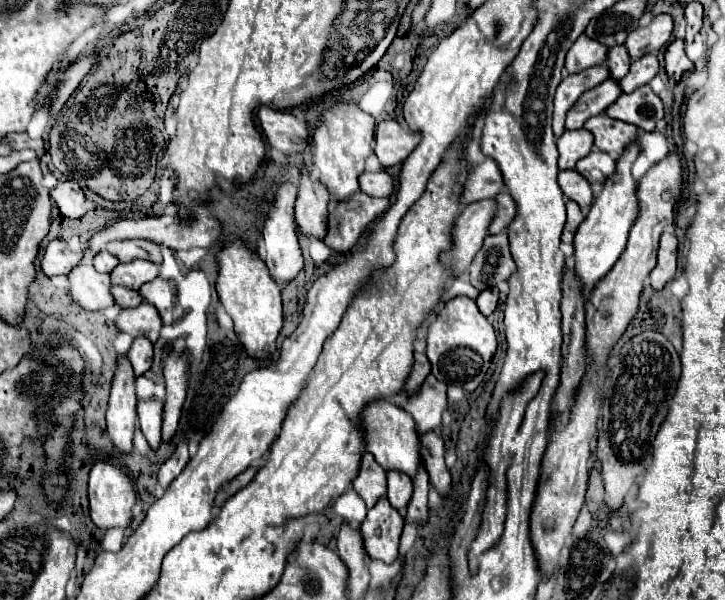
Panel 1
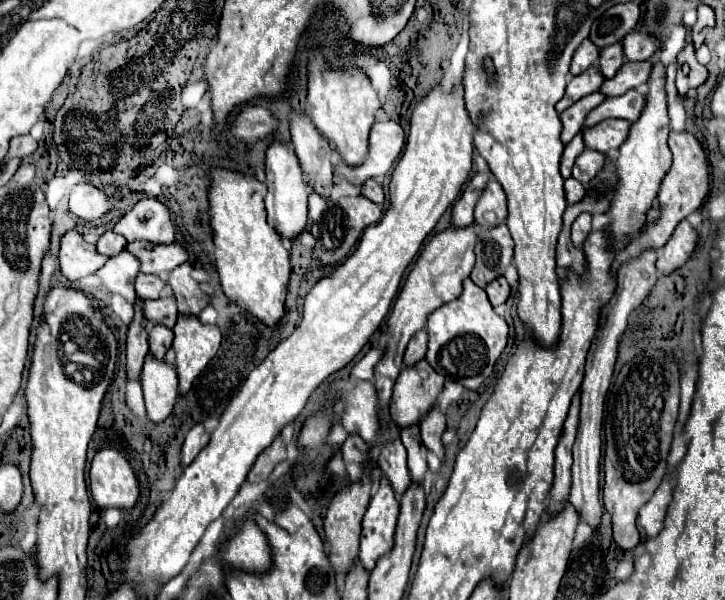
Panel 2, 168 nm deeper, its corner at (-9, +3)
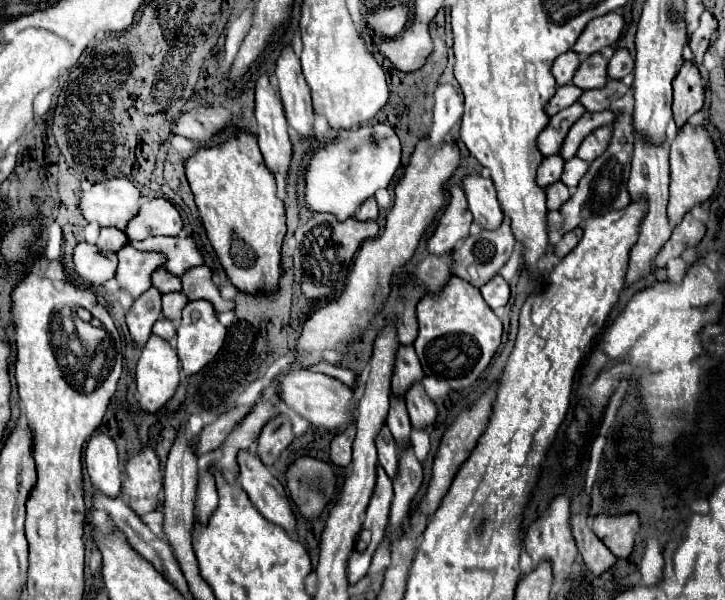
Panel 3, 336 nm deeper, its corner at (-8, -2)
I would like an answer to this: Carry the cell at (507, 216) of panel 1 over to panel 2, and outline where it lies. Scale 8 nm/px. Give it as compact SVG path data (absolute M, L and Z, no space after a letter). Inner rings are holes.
M490 179L474 207L474 221L484 227L496 227L506 221L506 215L506 193L496 179Z

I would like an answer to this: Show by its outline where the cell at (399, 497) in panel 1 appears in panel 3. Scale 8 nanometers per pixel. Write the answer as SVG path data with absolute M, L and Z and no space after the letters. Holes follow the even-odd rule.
M383 426L383 430L379 432L375 444L377 444L377 452L379 452L379 464L385 468L387 476L391 480L395 480L397 466L399 466L399 450L397 450L397 444L387 426Z

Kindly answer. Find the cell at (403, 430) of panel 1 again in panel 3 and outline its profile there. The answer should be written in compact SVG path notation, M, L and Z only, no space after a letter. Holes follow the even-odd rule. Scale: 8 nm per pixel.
M311 370L301 372L289 372L281 378L281 398L291 408L297 410L303 418L307 418L313 426L325 428L325 430L339 430L345 424L353 424L353 388L345 386L333 376L317 374Z

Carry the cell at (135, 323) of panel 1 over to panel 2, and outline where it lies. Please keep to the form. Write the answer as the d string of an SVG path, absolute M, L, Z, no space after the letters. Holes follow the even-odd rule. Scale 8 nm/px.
M174 295L160 297L156 301L144 301L144 317L152 323L162 323L166 327L174 327L178 319L178 305Z

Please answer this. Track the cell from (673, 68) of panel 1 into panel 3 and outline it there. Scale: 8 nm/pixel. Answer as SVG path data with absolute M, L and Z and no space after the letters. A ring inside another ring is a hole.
M685 62L673 80L673 116L677 126L687 122L687 118L703 108L703 86L701 86L701 76L699 70L693 62Z

